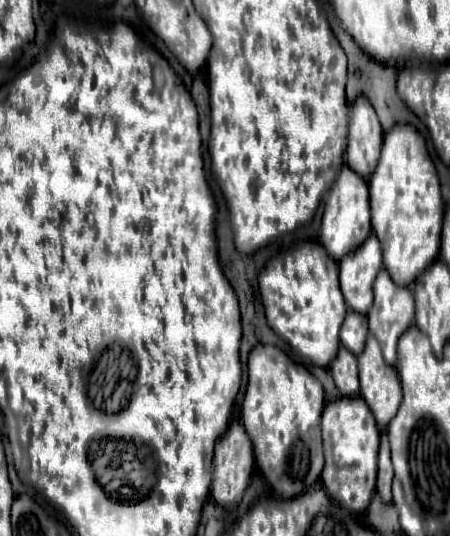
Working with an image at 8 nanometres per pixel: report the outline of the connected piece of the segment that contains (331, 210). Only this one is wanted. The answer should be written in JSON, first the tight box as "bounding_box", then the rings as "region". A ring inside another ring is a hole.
{"bounding_box":[321,165,371,261],"region":[[[343,165],[333,189],[327,195],[323,221],[321,221],[321,245],[329,255],[339,261],[343,255],[353,251],[371,233],[371,207],[369,207],[369,185],[351,167]]]}

